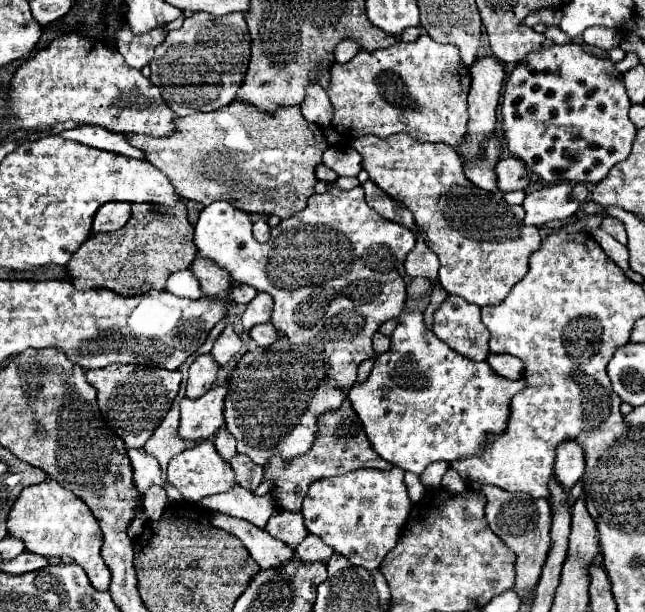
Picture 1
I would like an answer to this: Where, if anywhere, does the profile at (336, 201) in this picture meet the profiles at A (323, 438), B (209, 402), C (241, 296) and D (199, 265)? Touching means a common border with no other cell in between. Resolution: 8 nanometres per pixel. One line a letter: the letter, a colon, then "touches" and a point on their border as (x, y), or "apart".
A: touches (312, 442)
B: touches (224, 404)
C: touches (249, 284)
D: touches (218, 264)

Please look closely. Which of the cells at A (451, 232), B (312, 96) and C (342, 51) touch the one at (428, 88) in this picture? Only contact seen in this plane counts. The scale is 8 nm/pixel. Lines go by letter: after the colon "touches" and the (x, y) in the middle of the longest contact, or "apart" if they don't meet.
A: touches (405, 134)
B: touches (331, 106)
C: touches (347, 61)

